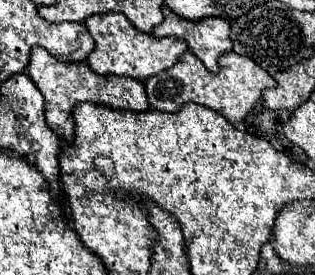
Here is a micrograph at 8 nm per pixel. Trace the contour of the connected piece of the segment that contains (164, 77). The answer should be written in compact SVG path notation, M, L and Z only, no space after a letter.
M233 50L225 52L219 58L219 72L211 74L203 62L193 54L193 52L183 52L181 58L177 60L175 66L151 76L145 80L145 90L151 108L161 110L161 112L177 112L181 110L183 104L195 102L201 106L207 106L219 114L223 114L229 122L241 122L251 108L261 100L261 94L265 88L273 88L275 80L261 68L257 66L251 58L239 56Z

